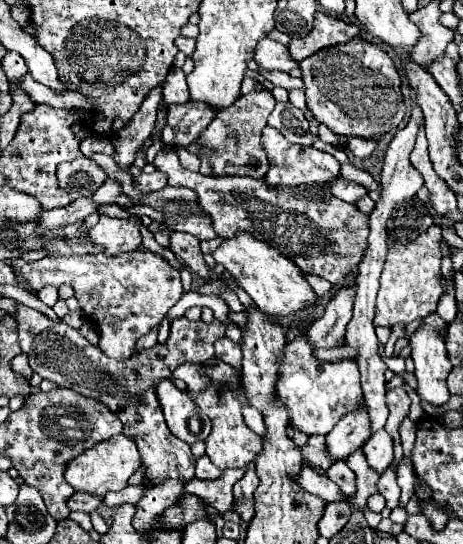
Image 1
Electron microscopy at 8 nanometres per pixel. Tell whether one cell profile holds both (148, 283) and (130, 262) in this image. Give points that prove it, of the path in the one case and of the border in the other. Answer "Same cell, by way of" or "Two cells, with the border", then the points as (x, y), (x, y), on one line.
Same cell, by way of (145, 282)

